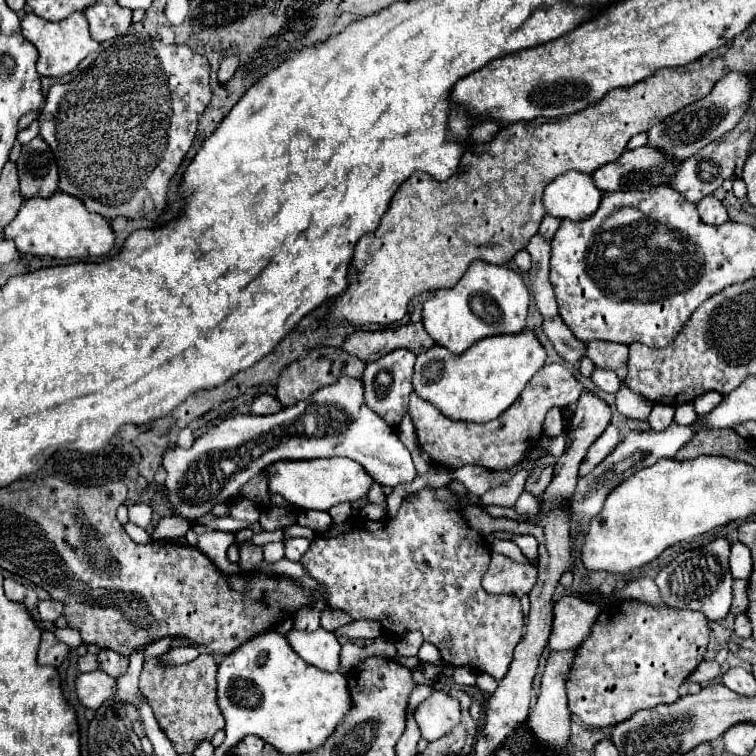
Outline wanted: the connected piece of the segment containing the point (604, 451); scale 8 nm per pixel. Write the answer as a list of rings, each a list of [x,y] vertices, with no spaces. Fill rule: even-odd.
[[[608,425],[608,429],[592,443],[592,447],[586,453],[586,459],[580,465],[580,475],[586,475],[590,469],[594,469],[616,445],[620,443],[618,429],[614,425]]]

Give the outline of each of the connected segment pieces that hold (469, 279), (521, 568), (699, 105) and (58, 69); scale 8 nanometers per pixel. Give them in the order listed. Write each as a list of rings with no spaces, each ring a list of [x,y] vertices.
[[[478,259],[454,287],[432,293],[430,301],[422,307],[422,323],[438,345],[450,349],[452,353],[462,353],[488,335],[522,331],[526,327],[528,299],[530,295],[520,273],[510,267],[486,265]]]
[[[492,553],[492,561],[484,575],[482,585],[488,593],[508,593],[508,595],[514,593],[516,597],[522,597],[524,593],[532,591],[534,581],[538,579],[536,571],[538,569],[532,563],[520,565],[506,555]]]
[[[728,73],[714,85],[710,95],[696,101],[694,105],[684,107],[682,111],[676,111],[674,115],[670,115],[670,119],[658,123],[658,127],[652,127],[648,131],[646,145],[662,151],[666,157],[684,161],[694,153],[698,153],[702,147],[706,147],[710,141],[722,137],[726,131],[732,131],[738,125],[740,117],[744,115],[748,101],[750,101],[750,77],[740,73],[738,75]]]
[[[28,13],[22,19],[22,35],[30,39],[30,43],[34,43],[34,47],[38,49],[38,73],[46,77],[68,75],[88,53],[98,49],[98,43],[88,33],[88,21],[82,13],[74,13],[62,21],[46,21],[34,13]]]

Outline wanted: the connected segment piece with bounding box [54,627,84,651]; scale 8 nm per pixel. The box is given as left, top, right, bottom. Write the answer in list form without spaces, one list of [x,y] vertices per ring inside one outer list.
[[[64,627],[64,629],[56,629],[54,631],[56,633],[56,637],[62,641],[62,643],[66,643],[70,649],[78,649],[80,645],[84,645],[82,643],[82,637],[78,635],[78,631],[74,631],[74,629],[70,629],[70,627]]]

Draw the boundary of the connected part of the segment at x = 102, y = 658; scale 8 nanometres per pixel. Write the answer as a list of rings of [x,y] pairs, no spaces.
[[[102,651],[98,655],[98,661],[100,661],[100,669],[104,673],[108,673],[110,677],[120,677],[126,673],[126,667],[128,667],[128,659],[126,655],[118,655],[114,651]]]

